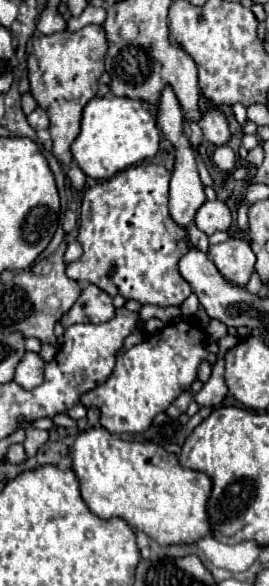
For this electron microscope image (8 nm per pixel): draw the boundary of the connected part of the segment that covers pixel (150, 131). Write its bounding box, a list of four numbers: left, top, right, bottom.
[71,97,159,179]

